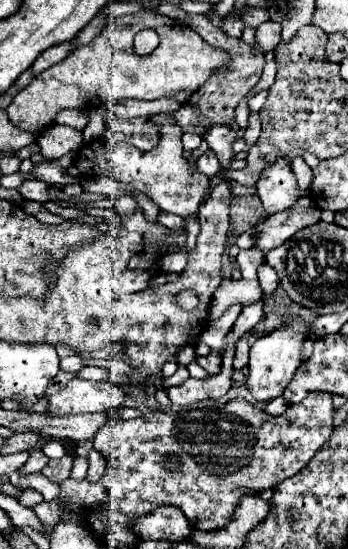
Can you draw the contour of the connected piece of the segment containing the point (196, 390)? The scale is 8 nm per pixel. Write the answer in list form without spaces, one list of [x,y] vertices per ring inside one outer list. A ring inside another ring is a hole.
[[[226,356],[224,358],[224,366],[222,366],[222,372],[214,378],[204,378],[204,380],[194,380],[194,378],[188,378],[184,384],[180,386],[172,386],[172,388],[166,388],[170,400],[176,404],[176,406],[188,406],[188,404],[194,404],[194,402],[200,402],[200,400],[218,400],[222,398],[230,386],[232,386],[232,380],[230,380],[230,374],[232,374],[232,356]]]

